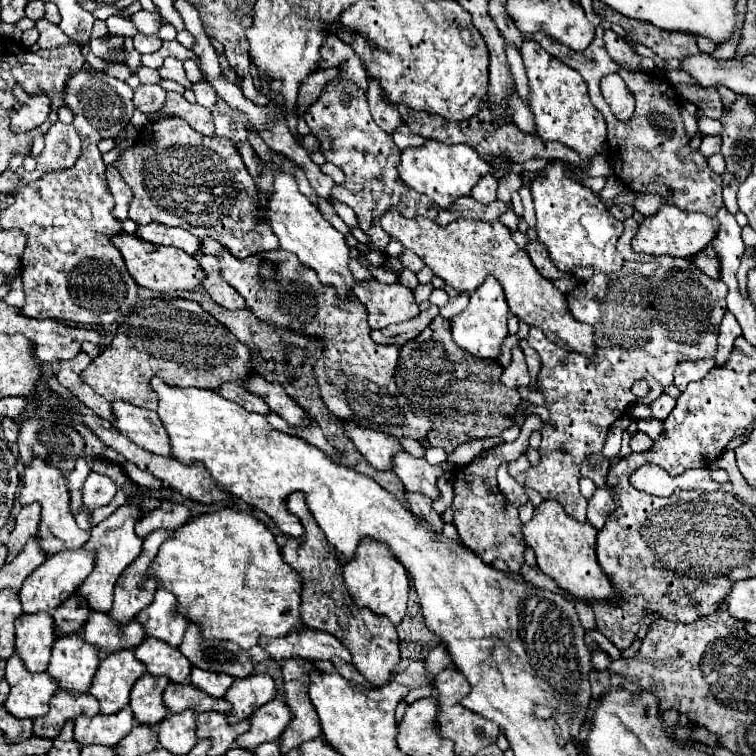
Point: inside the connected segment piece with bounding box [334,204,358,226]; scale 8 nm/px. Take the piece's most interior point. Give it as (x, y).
(342, 210)

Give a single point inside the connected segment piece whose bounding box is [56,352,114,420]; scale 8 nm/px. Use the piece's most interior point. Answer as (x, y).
(69, 375)

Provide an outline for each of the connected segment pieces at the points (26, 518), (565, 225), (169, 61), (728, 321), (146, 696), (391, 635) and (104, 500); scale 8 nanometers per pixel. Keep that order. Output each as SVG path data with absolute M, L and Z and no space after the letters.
M30 504L30 506L24 506L18 516L16 516L16 526L10 534L10 540L8 540L8 558L6 562L14 560L24 544L36 536L36 528L38 528L38 520L40 520L40 506L38 504Z
M560 162L546 166L544 176L532 180L530 190L538 218L538 240L546 244L558 270L572 272L576 266L588 266L610 274L622 268L624 260L616 250L616 242L622 234L622 222L610 214L610 210L600 202L598 194L568 178L566 166Z
M166 58L164 64L158 68L158 72L160 72L162 78L170 78L170 80L174 80L174 82L178 82L180 86L184 86L186 90L192 88L192 82L190 82L190 80L186 78L186 74L184 74L182 62L176 60L176 58Z
M726 312L718 330L718 354L716 354L716 364L724 364L724 360L728 360L730 352L732 352L732 344L734 340L740 336L740 324L736 324L736 318L732 316L732 312Z
M144 674L142 678L136 680L132 692L130 692L130 708L134 712L134 720L138 724L158 724L168 716L164 712L164 702L160 700L164 688L166 688L164 676L148 676Z
M296 492L288 496L288 510L296 514L306 528L304 536L300 540L286 538L286 544L282 548L282 560L292 566L300 578L302 578L302 604L300 604L300 618L306 628L328 632L336 636L352 654L354 668L376 688L382 688L390 684L394 676L394 668L400 662L400 650L398 650L398 634L396 626L388 618L380 618L374 612L368 612L366 608L360 610L356 604L352 604L352 598L348 598L344 582L342 582L342 566L336 560L334 548L328 544L324 532L312 518L312 514L306 508L304 494Z
M92 472L88 476L88 480L84 484L84 492L82 492L82 508L76 514L76 522L82 530L92 528L92 524L90 524L92 510L106 506L114 498L116 490L118 490L116 484L112 484L112 480L108 476L102 476L102 474L96 474L96 472Z

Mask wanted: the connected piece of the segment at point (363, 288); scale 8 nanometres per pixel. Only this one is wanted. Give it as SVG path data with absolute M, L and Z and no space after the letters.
M378 280L358 282L354 286L354 294L368 308L368 324L370 328L386 328L390 324L406 322L418 316L418 306L414 302L414 294L410 288L396 284L380 284Z

